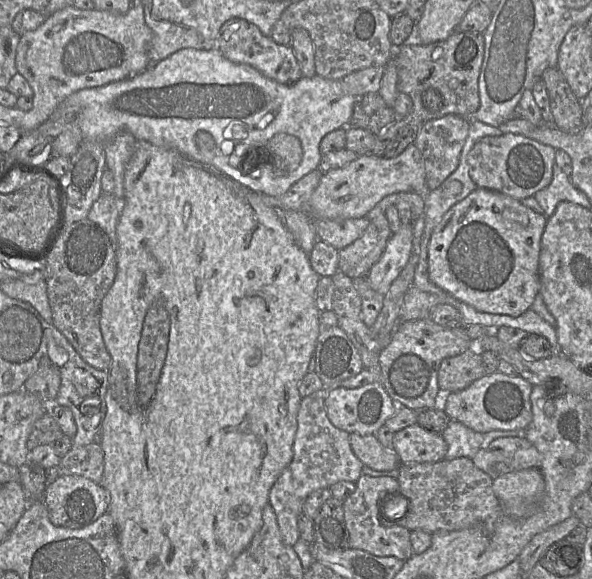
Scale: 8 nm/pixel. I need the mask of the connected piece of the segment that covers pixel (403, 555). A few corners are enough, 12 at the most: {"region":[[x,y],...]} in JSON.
{"region":[[361,474],[343,501],[351,548],[403,561],[410,531],[380,503],[397,478]]}

